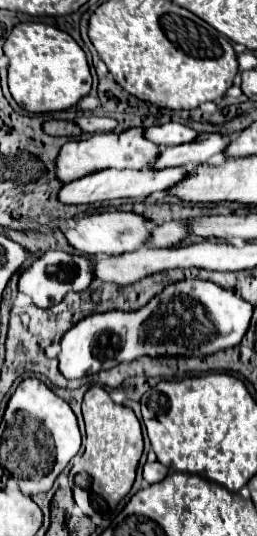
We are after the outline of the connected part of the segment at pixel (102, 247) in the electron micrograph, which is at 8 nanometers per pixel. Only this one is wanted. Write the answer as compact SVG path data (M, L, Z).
M119 209L103 211L103 213L93 213L93 215L85 215L85 217L77 219L75 229L67 231L65 237L79 253L83 253L87 257L97 257L101 253L121 255L127 251L135 251L149 241L149 231L143 225L145 221L147 219L143 219L143 215L137 215L133 211L119 211Z

